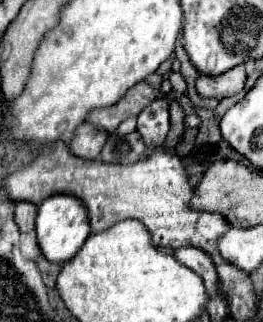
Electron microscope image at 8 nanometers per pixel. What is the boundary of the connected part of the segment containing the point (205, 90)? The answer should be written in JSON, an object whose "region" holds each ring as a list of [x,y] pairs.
{"region":[[[240,64],[220,76],[200,76],[196,80],[196,90],[202,98],[220,100],[220,98],[228,98],[242,92],[244,82],[246,82],[246,68]]]}

